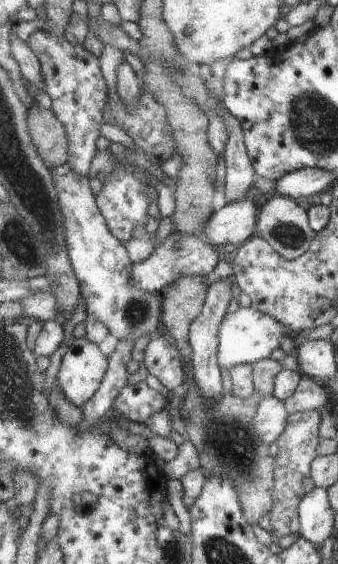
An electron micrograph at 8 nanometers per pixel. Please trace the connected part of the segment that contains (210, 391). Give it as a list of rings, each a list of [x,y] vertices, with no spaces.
[[[233,276],[220,278],[212,283],[203,313],[195,320],[190,331],[190,338],[194,347],[194,375],[198,381],[198,386],[203,390],[208,400],[212,402],[216,402],[226,393],[219,357],[220,333],[223,322],[228,316],[227,311],[229,311],[233,297],[238,298],[238,287]]]

